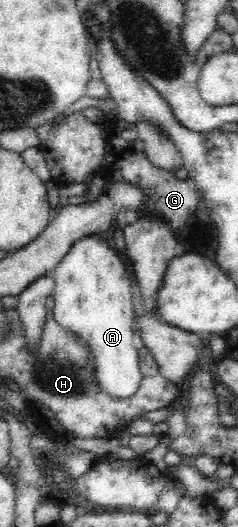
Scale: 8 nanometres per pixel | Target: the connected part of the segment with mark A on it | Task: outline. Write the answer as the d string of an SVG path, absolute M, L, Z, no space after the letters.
M110 234L105 237L81 237L48 275L54 278L55 320L89 347L101 389L109 397L124 399L141 386L139 344L134 331L129 274L123 260L108 244Z

